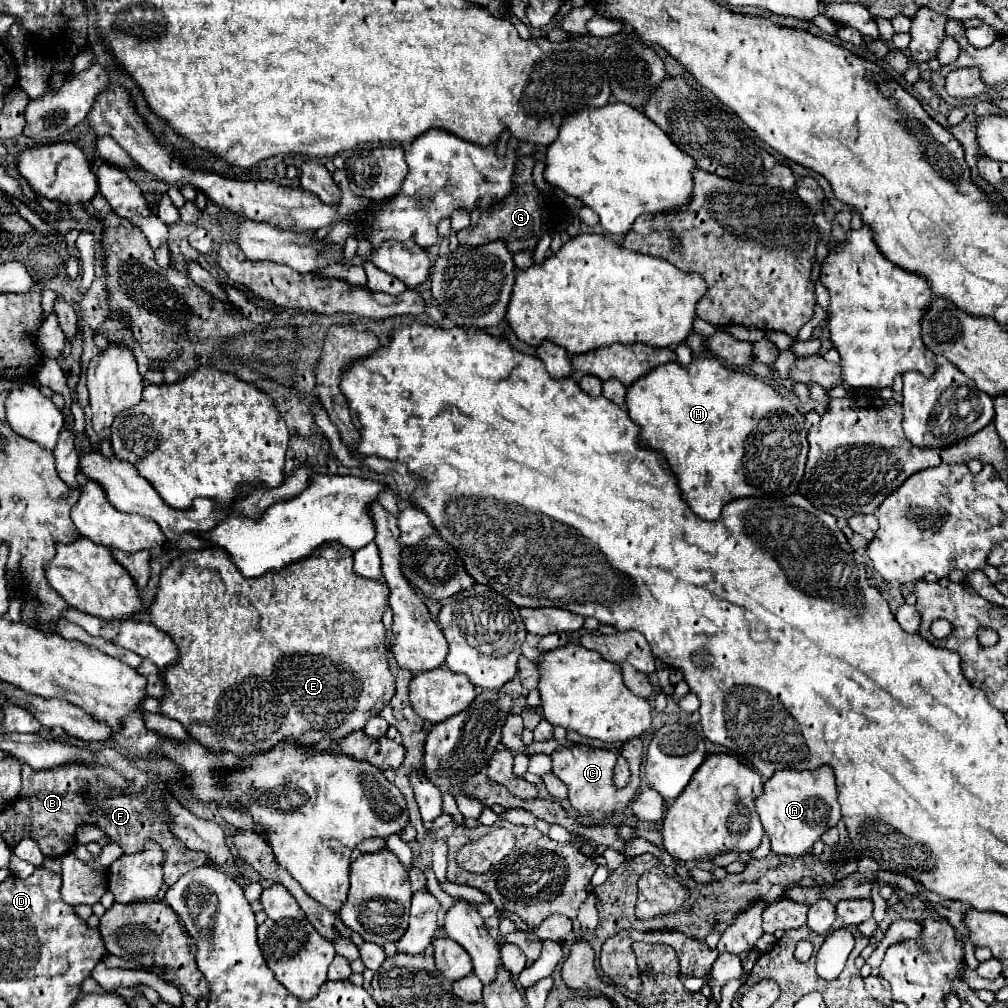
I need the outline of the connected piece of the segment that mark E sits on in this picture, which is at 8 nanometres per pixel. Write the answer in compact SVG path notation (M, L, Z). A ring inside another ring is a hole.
M325 543L317 549L309 559L293 563L279 573L267 573L257 579L245 579L237 567L229 561L227 553L221 549L199 549L199 551L185 551L181 557L173 559L169 567L163 569L159 579L159 591L155 601L149 607L151 623L167 633L179 649L177 661L163 671L163 681L167 691L159 699L159 713L171 719L177 719L193 739L199 739L209 751L229 751L241 759L251 755L259 755L269 751L271 747L293 739L299 747L309 745L315 747L321 741L343 739L351 731L363 729L371 715L381 713L381 709L391 701L395 695L395 677L387 665L387 649L385 649L385 627L381 623L381 615L385 611L389 599L389 589L379 581L369 581L353 573L353 551L347 547L339 547L339 543Z

